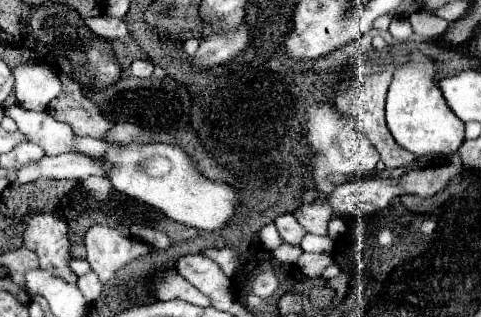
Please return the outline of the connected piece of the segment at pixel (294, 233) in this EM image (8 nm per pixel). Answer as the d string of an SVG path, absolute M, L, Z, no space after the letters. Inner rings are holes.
M290 213L280 215L278 221L276 221L276 227L278 227L280 237L282 237L288 245L300 247L300 241L302 241L302 237L306 235L306 229L298 225L298 221L294 219L294 215L290 215Z

